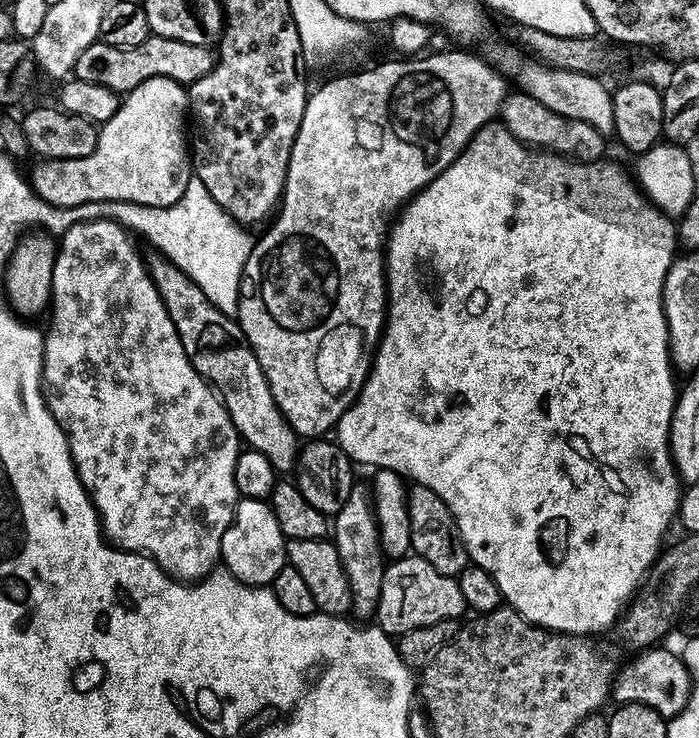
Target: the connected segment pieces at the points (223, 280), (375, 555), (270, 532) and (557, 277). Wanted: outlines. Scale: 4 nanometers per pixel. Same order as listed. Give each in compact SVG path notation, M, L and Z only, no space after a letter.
M195 178L189 180L182 198L178 198L178 202L174 202L170 206L165 208L132 206L127 211L129 224L127 227L129 229L131 229L130 227L137 228L142 232L145 238L152 243L151 247L167 256L176 267L183 270L200 287L202 294L206 294L209 302L218 306L220 312L231 317L237 315L240 302L240 281L248 261L248 255L252 252L254 240L253 237L248 237L249 229L244 224L231 216L222 206L218 206L218 202L214 202L214 198L210 198L206 186L202 186L200 180Z
M354 490L334 517L330 528L330 536L338 550L338 558L342 558L342 570L346 570L346 582L350 597L351 615L360 620L371 621L376 614L378 598L382 590L382 578L386 567L386 557L380 551L380 539L377 536L376 518L367 495Z
M241 499L232 524L220 539L220 560L230 575L249 586L271 585L274 574L286 563L286 537L274 518L271 503Z
M489 122L489 123L487 123L487 124L485 124L485 125L484 125L484 127L483 127L483 128L480 128L480 129L479 129L479 130L478 130L478 131L477 131L477 132L475 132L475 133L474 133L474 134L473 134L473 136L472 136L472 139L471 139L471 140L469 140L469 142L468 142L468 145L466 145L466 147L465 147L465 148L463 148L463 149L462 149L462 150L461 150L461 152L460 152L460 153L459 153L459 154L457 154L457 155L456 155L456 157L454 157L454 159L452 159L452 163L450 163L450 164L448 164L448 165L446 165L446 166L445 166L445 167L444 167L444 168L442 168L442 169L440 169L440 173L438 173L438 174L437 174L437 175L436 175L436 177L435 177L435 178L434 178L434 179L432 179L432 181L430 181L430 183L428 183L428 184L427 184L427 185L425 185L425 187L424 187L424 188L421 188L421 189L420 189L420 191L419 191L419 192L417 192L417 193L415 193L415 195L413 195L413 196L412 196L412 197L411 197L411 199L409 199L409 200L408 200L408 201L407 201L407 203L405 203L405 204L404 204L404 205L403 205L403 208L404 208L404 207L405 207L405 208L404 208L404 213L402 213L402 214L401 214L401 216L400 216L400 221L398 221L398 222L397 222L397 224L396 224L396 225L394 225L394 226L393 226L393 228L392 228L392 237L390 237L390 238L389 238L389 240L388 240L388 237L387 237L387 240L386 240L386 301L387 301L387 300L388 300L388 321L386 321L386 322L385 322L385 324L384 324L384 337L382 337L382 338L381 338L381 340L380 340L380 345L378 345L378 346L377 346L377 348L376 348L376 357L374 357L374 358L373 358L373 360L372 360L372 369L370 369L370 370L369 370L369 372L368 372L368 377L366 377L366 378L365 378L365 380L364 380L364 385L362 385L362 386L361 386L361 388L360 388L360 393L358 393L358 394L357 394L357 396L356 396L356 401L354 401L354 402L353 402L353 404L352 404L352 401L351 401L351 403L349 403L349 404L348 404L348 405L347 405L347 407L345 407L345 409L344 409L344 413L342 413L342 414L341 414L341 416L340 416L340 423L339 423L339 424L337 424L337 425L336 425L336 427L335 427L335 429L334 429L334 436L335 436L335 439L336 439L336 440L337 440L337 441L338 441L338 443L339 443L339 445L340 445L340 449L342 449L342 450L343 450L343 451L344 451L344 453L346 453L346 454L347 454L347 455L348 455L348 459L349 459L349 460L351 460L351 461L353 461L353 462L355 462L355 463L356 463L356 464L357 464L357 465L360 465L360 464L369 464L369 466L370 466L370 467L369 467L369 469L372 469L372 470L379 470L379 469L382 469L382 468L385 468L385 469L386 469L386 470L390 470L390 471L391 471L391 472L397 472L397 473L398 473L398 474L399 474L399 475L400 475L400 476L401 476L401 478L407 478L407 479L408 479L408 480L409 480L409 481L412 481L412 482L415 482L415 483L418 483L418 484L421 484L421 485L422 485L422 486L430 486L430 490L434 490L434 494L438 494L438 498L442 498L442 502L446 502L446 506L447 506L447 507L448 507L448 509L449 509L449 510L450 510L450 514L451 514L451 515L452 515L452 517L453 517L453 518L454 518L454 522L455 522L455 523L456 523L456 528L457 528L457 529L458 529L458 530L459 530L459 531L460 531L460 537L461 537L461 538L462 538L462 542L463 542L463 543L464 543L464 549L466 549L466 551L467 551L467 552L468 552L468 558L469 558L469 561L471 561L471 563L473 563L473 564L477 564L477 566L479 566L479 567L480 567L480 568L481 568L481 569L482 569L482 570L486 570L486 571L487 571L487 572L489 572L489 574L491 574L491 576L492 576L492 577L493 577L493 578L495 578L495 579L496 579L496 581L497 581L497 582L498 582L498 590L499 590L499 591L500 591L500 595L501 595L501 597L503 597L503 599L504 599L504 600L505 600L505 601L506 601L506 604L507 604L507 607L510 607L510 608L512 608L512 609L514 609L514 611L515 611L515 612L517 612L517 613L518 613L518 614L522 614L522 615L523 615L523 616L524 616L524 617L525 617L525 618L526 618L526 619L528 619L528 621L530 621L530 623L532 623L532 624L538 624L538 625L540 625L540 627L542 627L542 628L550 628L550 629L552 629L552 631L554 631L554 632L562 632L562 633L565 633L565 634L571 634L571 635L574 635L574 636L582 636L582 637L587 637L587 636L588 636L588 635L589 635L589 633L588 633L588 632L598 632L598 631L600 631L600 630L601 630L601 629L602 629L602 628L604 628L604 627L606 627L606 626L607 626L607 625L608 625L608 627L609 627L609 626L610 626L610 625L611 625L611 622L612 622L612 621L613 621L613 618L614 618L614 617L615 617L615 616L616 616L616 615L617 615L617 614L618 614L618 613L619 613L619 612L620 612L620 611L621 611L621 608L622 608L622 607L623 607L623 606L624 606L624 605L625 605L625 602L626 602L626 601L627 601L627 600L628 600L628 599L629 599L629 597L631 597L631 596L632 596L632 595L633 595L633 593L635 593L635 592L636 592L636 591L637 591L637 588L638 588L638 585L639 585L639 584L640 584L640 583L641 583L641 581L640 581L640 582L639 582L639 580L640 580L640 579L642 579L642 578L643 578L643 576L644 576L644 571L646 571L646 570L647 570L647 568L648 568L648 567L650 567L650 566L651 566L651 564L654 564L654 561L655 561L655 560L656 560L656 559L657 559L657 556L658 556L658 551L657 551L657 552L656 552L656 547L658 547L658 546L659 546L659 544L660 544L660 535L662 535L662 534L663 534L663 532L664 532L664 531L666 531L666 530L667 530L667 528L668 528L668 523L670 523L670 522L671 522L671 520L672 520L672 523L673 523L673 520L674 520L674 517L675 517L675 516L676 516L676 515L677 515L677 512L678 512L678 509L679 509L679 507L680 507L680 498L681 498L681 495L682 495L682 486L681 486L681 483L680 483L680 482L679 482L679 481L678 481L678 478L677 478L677 475L676 475L676 474L675 474L675 473L674 473L674 465L673 465L673 463L672 463L672 453L671 453L671 451L670 451L670 445L669 445L669 442L668 442L668 433L669 433L669 432L671 432L671 431L672 431L672 410L673 410L673 408L675 408L675 406L676 406L676 402L677 402L677 399L678 399L678 384L677 384L677 388L676 388L676 384L675 384L675 382L674 382L674 381L672 381L672 376L673 376L673 377L674 377L674 369L673 369L673 367L672 367L672 365L671 365L671 363L670 363L670 357L669 357L669 354L668 354L668 323L667 323L667 322L666 322L666 318L665 318L665 317L664 317L664 280L665 280L665 279L666 279L666 277L668 277L668 270L669 270L669 268L671 268L671 266L672 266L672 262L673 262L673 259L674 259L674 253L672 253L672 250L673 250L673 249L674 249L674 250L676 250L676 249L677 249L677 246L678 246L678 228L677 228L677 225L676 225L676 224L675 224L675 223L674 223L674 220L673 220L673 217L671 217L671 216L669 216L669 215L668 215L668 213L667 213L667 212L664 212L664 211L663 211L663 209L661 209L661 208L660 208L660 207L659 207L659 206L657 206L657 205L656 205L656 204L655 204L655 203L653 203L653 201L652 201L652 200L651 200L651 199L648 199L648 198L646 198L646 196L645 196L645 193L644 193L644 192L643 192L643 191L640 191L640 190L638 190L638 188L637 188L637 185L636 185L636 184L635 184L635 183L634 183L634 180L633 180L633 177L632 177L632 176L631 176L631 175L629 175L629 177L628 177L628 176L627 176L627 174L626 174L626 173L624 173L624 172L623 172L623 170L622 170L622 169L620 169L620 168L619 168L619 166L618 166L618 165L616 165L616 164L600 164L600 163L596 163L596 162L577 162L577 161L576 161L576 160L575 160L575 159L572 159L572 158L565 158L565 157L564 157L564 156L563 156L563 155L560 155L560 154L557 154L557 153L556 153L556 152L555 152L555 151L552 151L552 150L543 150L543 151L544 151L544 152L531 152L531 150L530 150L530 149L532 149L532 148L531 148L531 147L529 147L529 145L528 145L528 144L527 144L527 143L525 143L525 141L523 141L523 140L519 140L519 139L518 139L518 137L516 137L516 136L515 136L515 134L513 134L513 133L512 133L512 132L511 132L511 131L510 131L510 130L509 130L509 129L508 129L508 128L506 128L506 127L504 127L504 125L503 125L503 123L500 123L500 122Z

